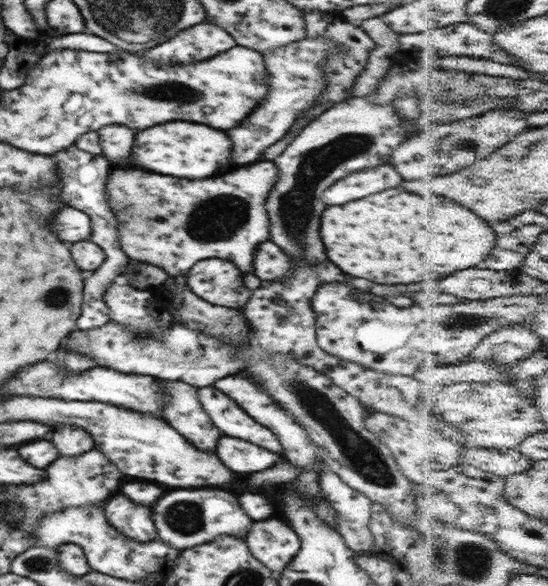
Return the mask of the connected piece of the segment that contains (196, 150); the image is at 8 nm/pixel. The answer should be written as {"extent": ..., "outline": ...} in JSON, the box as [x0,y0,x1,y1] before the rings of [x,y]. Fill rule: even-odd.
{"extent":[132,120,234,178],"outline":[[[182,120],[170,124],[158,124],[154,128],[140,130],[132,148],[132,162],[156,174],[168,174],[178,178],[210,178],[218,172],[228,172],[234,164],[230,162],[232,142],[224,132],[208,128],[204,124],[186,124]]]}

